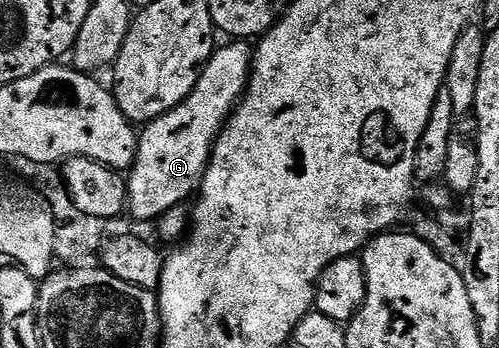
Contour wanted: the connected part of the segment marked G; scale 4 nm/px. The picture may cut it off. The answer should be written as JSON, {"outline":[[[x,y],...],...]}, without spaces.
{"outline":[[[228,42],[225,48],[217,47],[190,95],[165,116],[143,125],[136,162],[126,176],[126,208],[134,219],[159,221],[171,208],[181,207],[184,199],[199,189],[216,137],[248,89],[253,55],[253,45],[248,42]]]}

